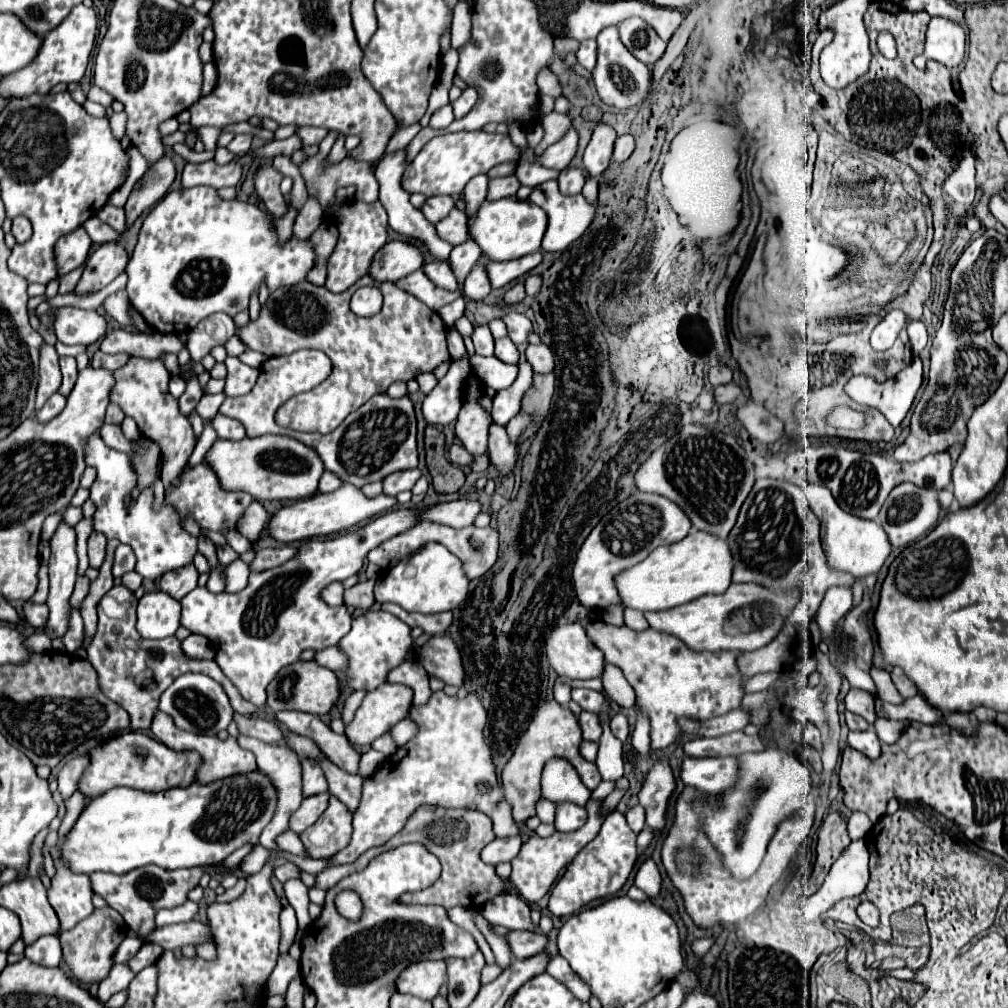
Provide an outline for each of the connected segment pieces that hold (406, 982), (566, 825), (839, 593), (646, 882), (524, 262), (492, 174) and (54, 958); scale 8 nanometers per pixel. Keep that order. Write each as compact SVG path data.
M421 960L409 964L395 980L397 992L413 994L423 1000L433 1000L445 980L445 962Z
M555 802L555 830L573 832L585 822L585 810L573 802Z
M829 588L821 600L815 614L815 622L825 642L833 640L837 622L851 610L851 590L849 588Z
M647 858L639 866L637 876L635 876L635 886L641 888L647 894L647 898L651 898L651 900L659 896L659 892L661 892L661 874L659 874L657 864L651 858Z
M533 252L533 254L521 256L517 260L509 260L509 262L491 262L489 260L489 262L485 262L485 270L487 270L491 286L503 288L503 286L515 282L517 278L525 276L539 262L541 262L541 252Z
M505 162L493 167L488 173L489 178L496 178L513 174L516 170L516 164L513 162Z
M41 936L29 948L25 948L25 956L39 966L55 968L61 964L61 944L57 936Z

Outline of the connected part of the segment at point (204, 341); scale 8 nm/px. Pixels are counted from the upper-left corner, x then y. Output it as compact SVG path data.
M225 312L207 316L187 334L187 338L189 338L187 348L191 352L191 358L199 362L205 354L209 354L209 350L213 346L225 344L227 338L231 338L233 334L235 334L235 322L231 316L227 316Z

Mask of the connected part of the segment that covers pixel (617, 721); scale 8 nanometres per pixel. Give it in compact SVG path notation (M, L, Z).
M615 714L613 720L611 720L611 732L613 736L617 736L621 742L627 740L629 736L629 724L627 724L627 718L623 714Z

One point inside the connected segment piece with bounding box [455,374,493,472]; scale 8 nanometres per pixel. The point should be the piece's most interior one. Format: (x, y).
(473, 423)

